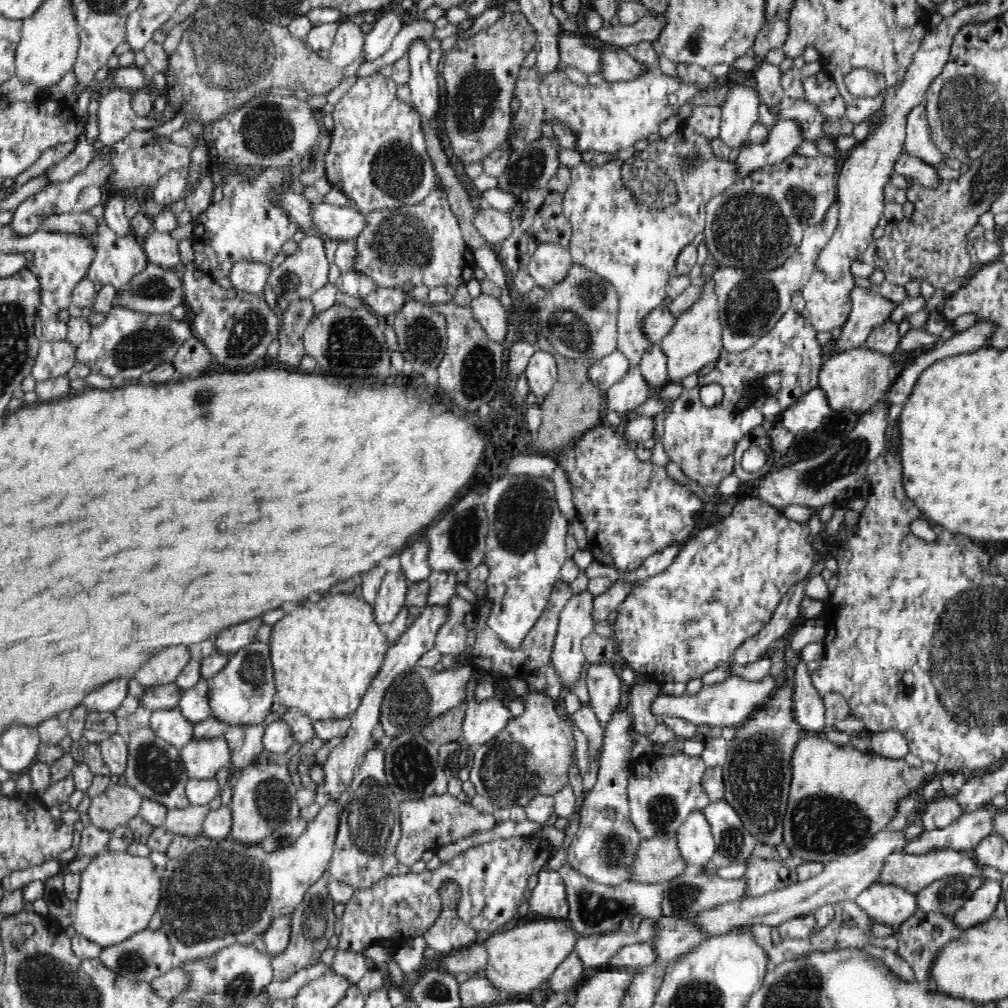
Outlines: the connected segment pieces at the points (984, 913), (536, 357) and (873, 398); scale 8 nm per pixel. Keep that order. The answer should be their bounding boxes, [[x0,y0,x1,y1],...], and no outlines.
[[953,878,1002,930],[525,349,558,399],[819,347,893,413]]

